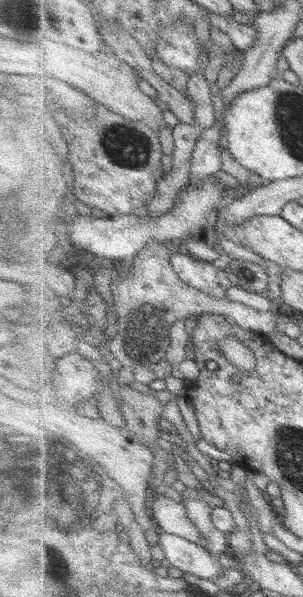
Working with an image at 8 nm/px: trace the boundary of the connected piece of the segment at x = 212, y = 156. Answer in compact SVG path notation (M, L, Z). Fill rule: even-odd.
M222 116L220 120L218 120L217 124L210 129L207 129L203 136L199 139L196 151L194 152L193 159L193 168L191 173L191 182L187 187L184 187L182 190L186 188L191 188L192 186L197 186L200 182L203 182L207 177L214 176L216 173L220 173L223 171L223 151L221 150L221 143L224 137L228 137L229 129L227 117Z

